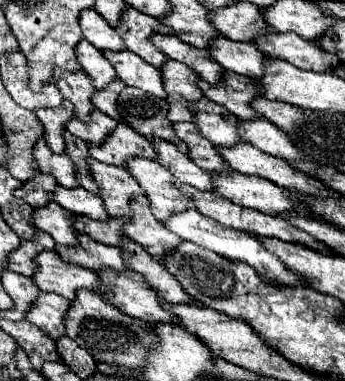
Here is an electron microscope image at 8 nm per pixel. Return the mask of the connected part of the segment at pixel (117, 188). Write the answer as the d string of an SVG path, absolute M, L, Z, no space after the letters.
M88 160L92 176L96 184L100 186L100 196L104 198L104 206L110 216L130 216L130 200L136 198L136 194L146 196L144 190L140 190L140 184L128 174L126 168L110 166L98 160Z

